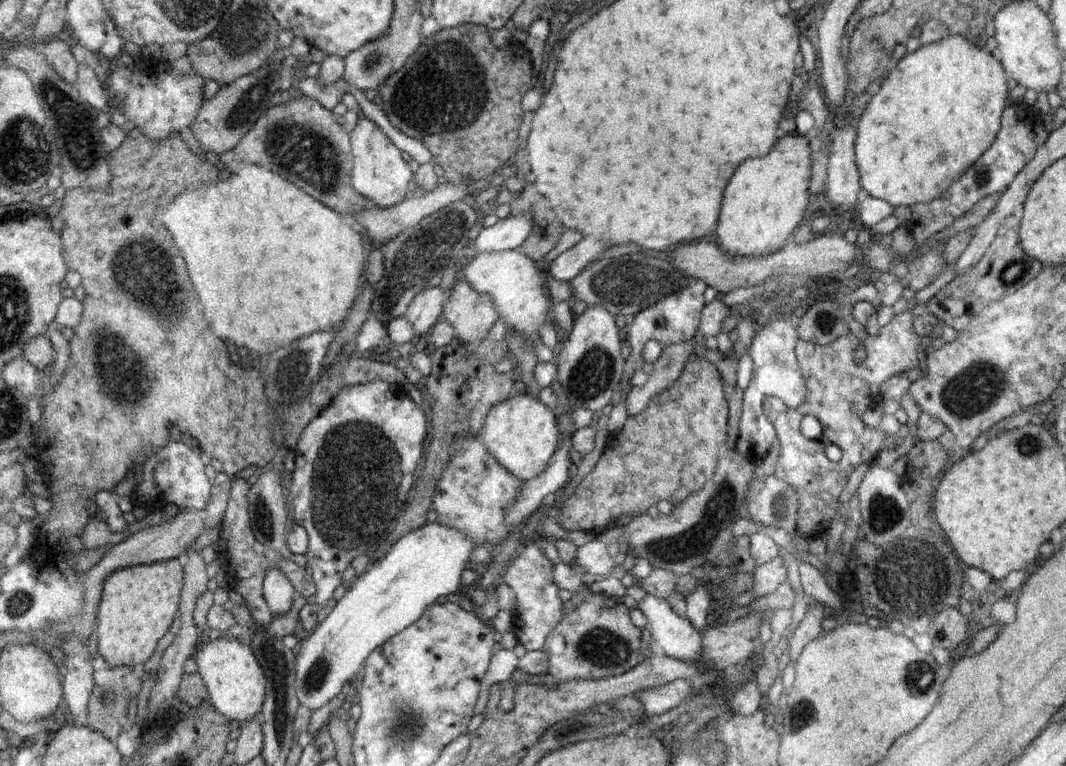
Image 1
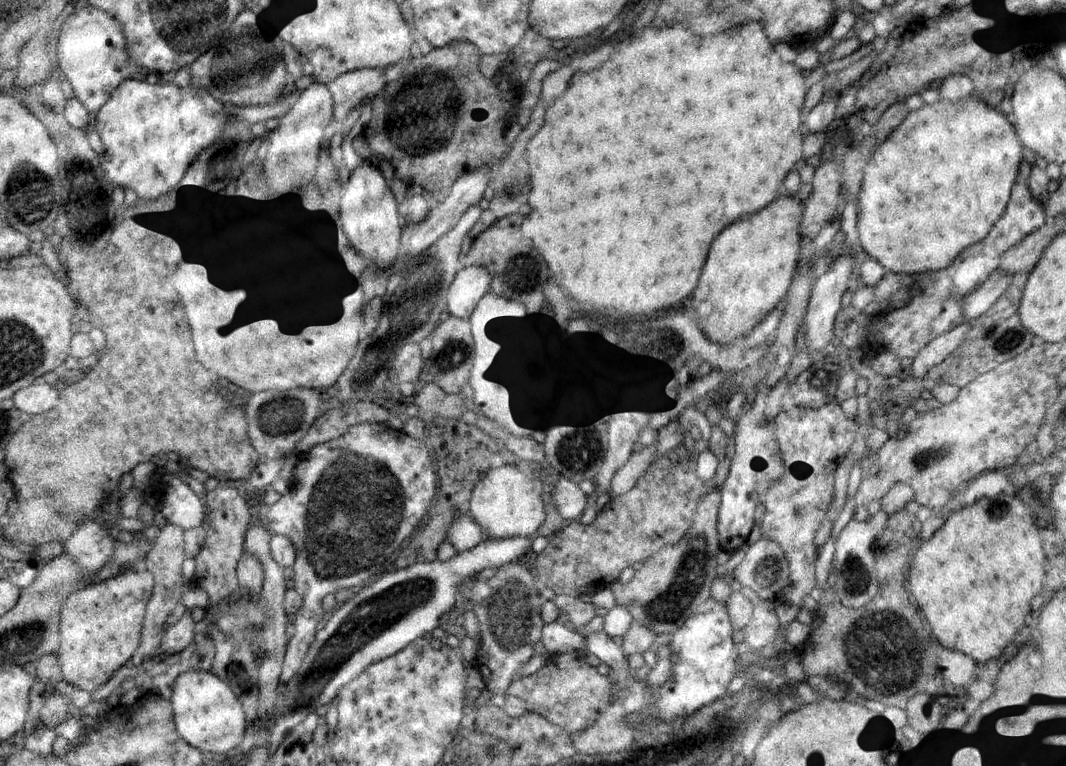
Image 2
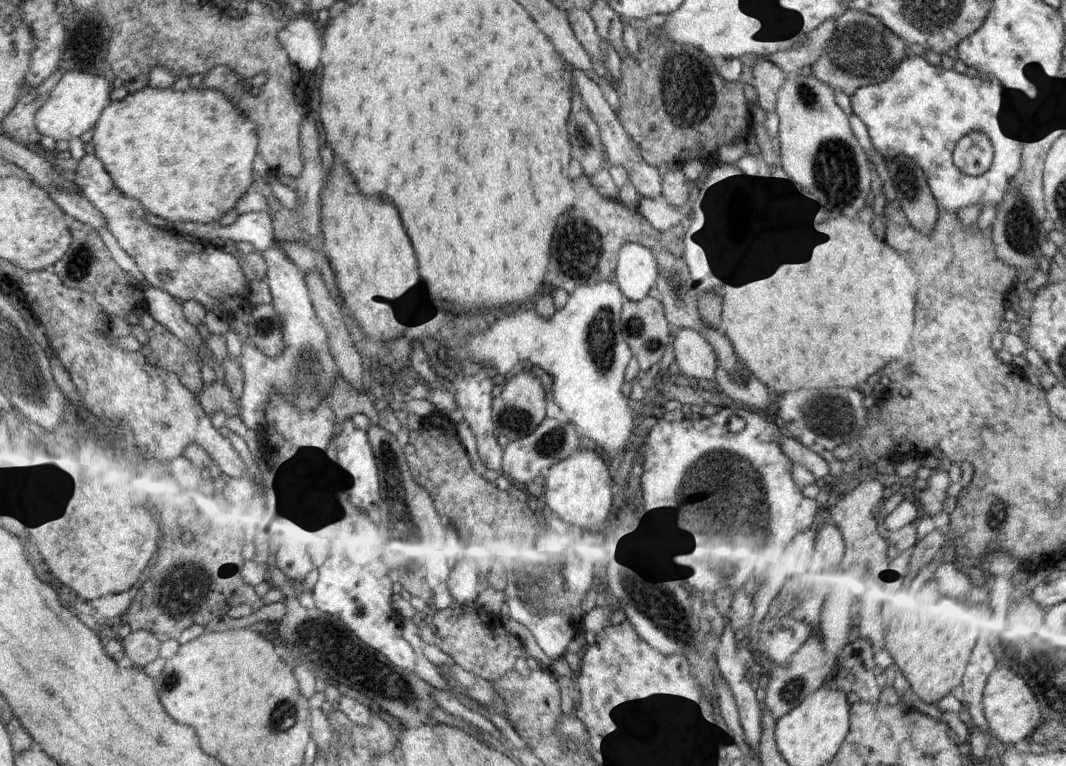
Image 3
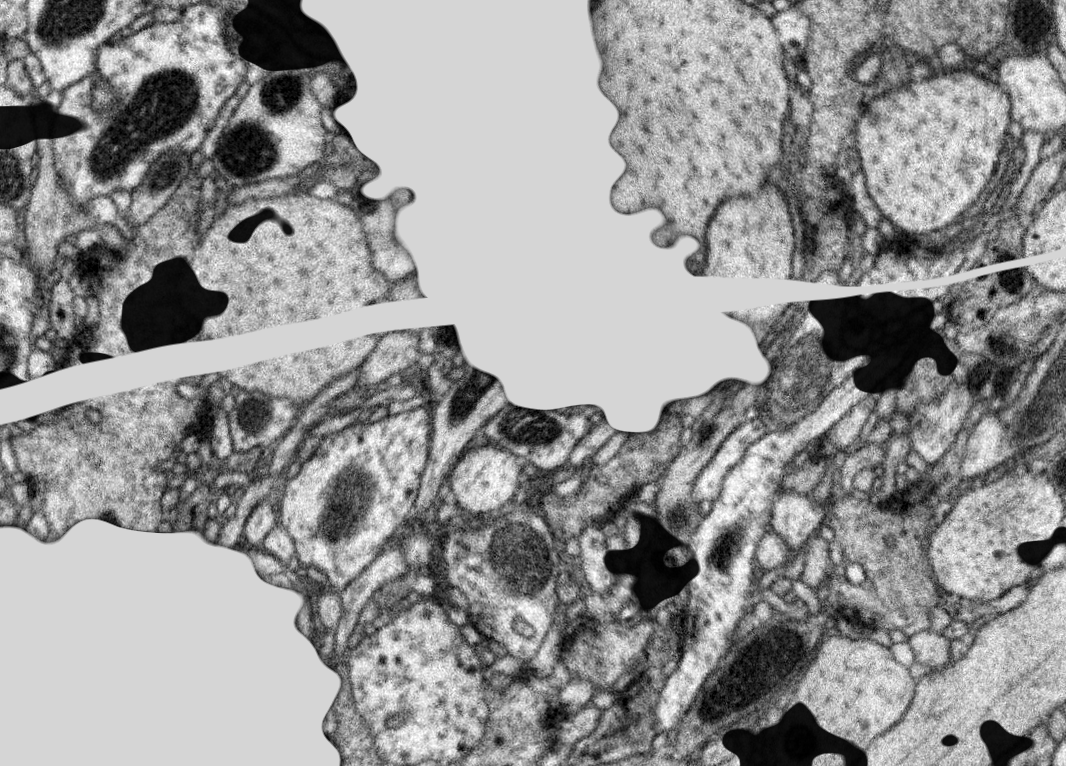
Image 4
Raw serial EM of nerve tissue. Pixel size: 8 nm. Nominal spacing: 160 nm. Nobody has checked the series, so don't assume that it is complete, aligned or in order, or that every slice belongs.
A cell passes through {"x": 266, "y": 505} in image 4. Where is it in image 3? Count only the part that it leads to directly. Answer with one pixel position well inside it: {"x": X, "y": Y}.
{"x": 826, "y": 551}

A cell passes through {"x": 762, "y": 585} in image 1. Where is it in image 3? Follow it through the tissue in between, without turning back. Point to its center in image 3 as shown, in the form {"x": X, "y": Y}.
{"x": 291, "y": 558}

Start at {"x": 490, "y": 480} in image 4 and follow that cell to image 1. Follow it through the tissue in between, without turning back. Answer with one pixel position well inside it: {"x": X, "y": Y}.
{"x": 520, "y": 432}

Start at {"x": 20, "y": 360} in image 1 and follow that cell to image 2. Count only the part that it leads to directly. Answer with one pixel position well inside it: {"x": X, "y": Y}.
{"x": 37, "y": 399}

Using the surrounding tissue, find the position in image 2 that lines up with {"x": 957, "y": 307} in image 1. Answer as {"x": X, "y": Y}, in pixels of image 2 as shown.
{"x": 947, "y": 371}

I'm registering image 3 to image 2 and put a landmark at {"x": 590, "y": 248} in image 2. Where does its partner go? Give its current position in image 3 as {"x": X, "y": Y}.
{"x": 511, "y": 217}

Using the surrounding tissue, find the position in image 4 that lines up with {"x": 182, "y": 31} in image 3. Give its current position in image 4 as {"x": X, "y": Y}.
{"x": 925, "y": 4}

